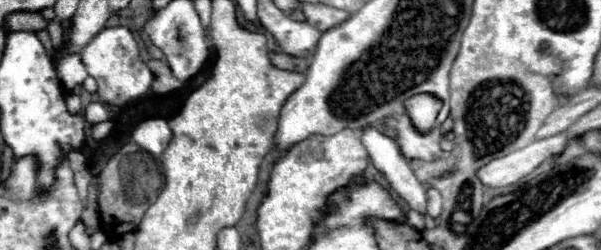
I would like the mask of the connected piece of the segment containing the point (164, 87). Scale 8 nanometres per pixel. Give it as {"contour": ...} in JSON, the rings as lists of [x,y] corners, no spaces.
{"contour":[[[149,61],[149,69],[153,71],[153,77],[155,77],[153,79],[153,91],[157,95],[165,95],[165,93],[171,93],[171,91],[177,91],[183,87],[183,83],[171,75],[171,69],[167,63]]]}

